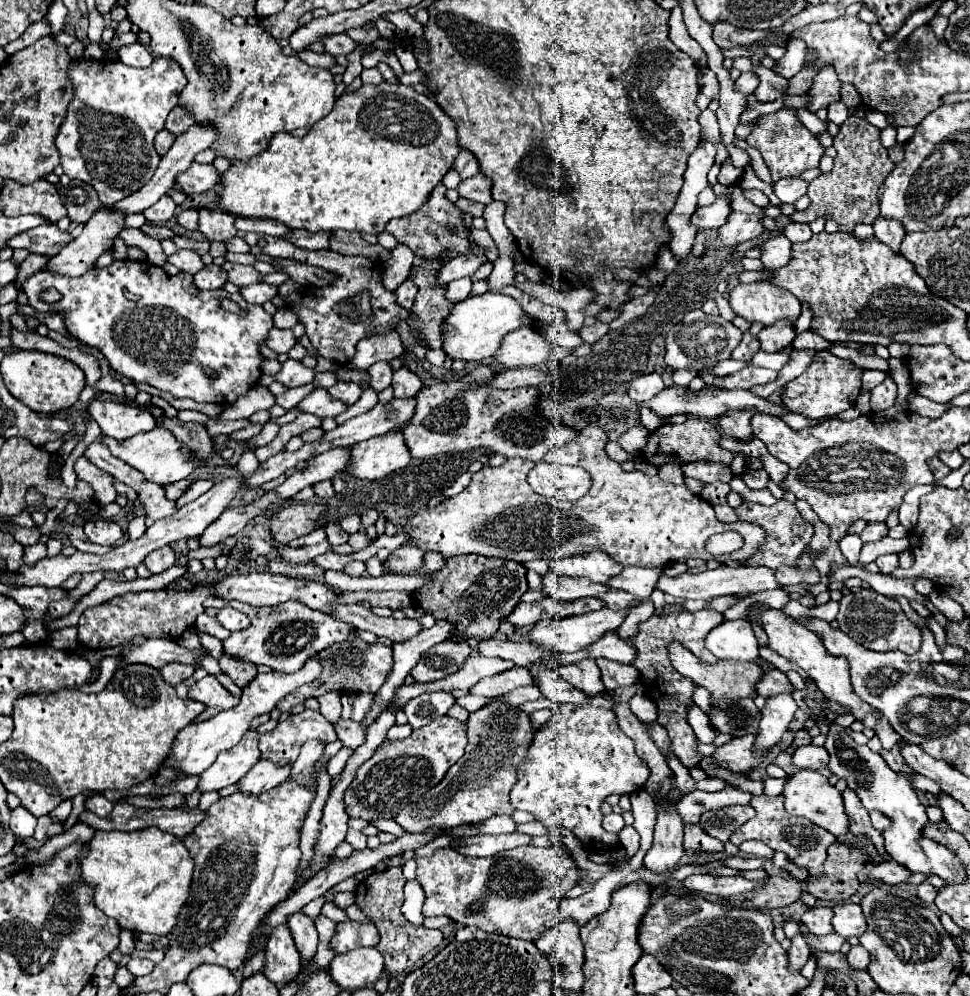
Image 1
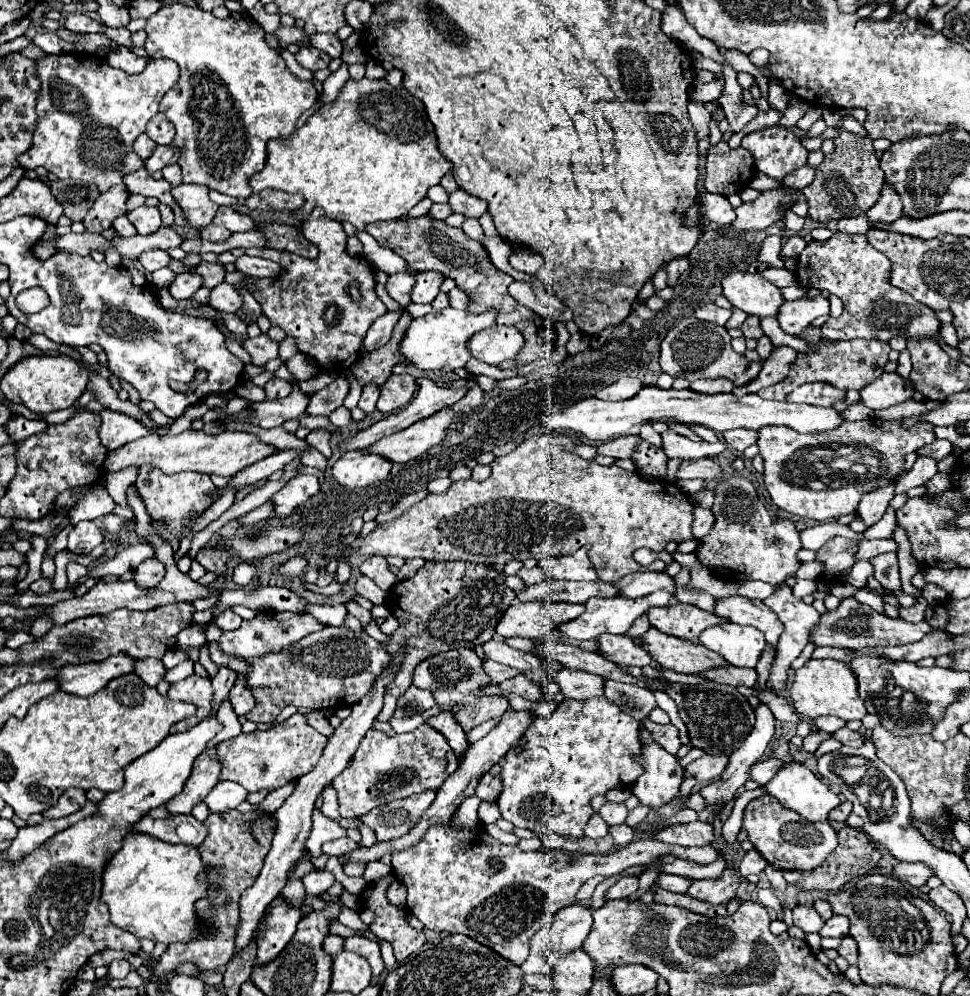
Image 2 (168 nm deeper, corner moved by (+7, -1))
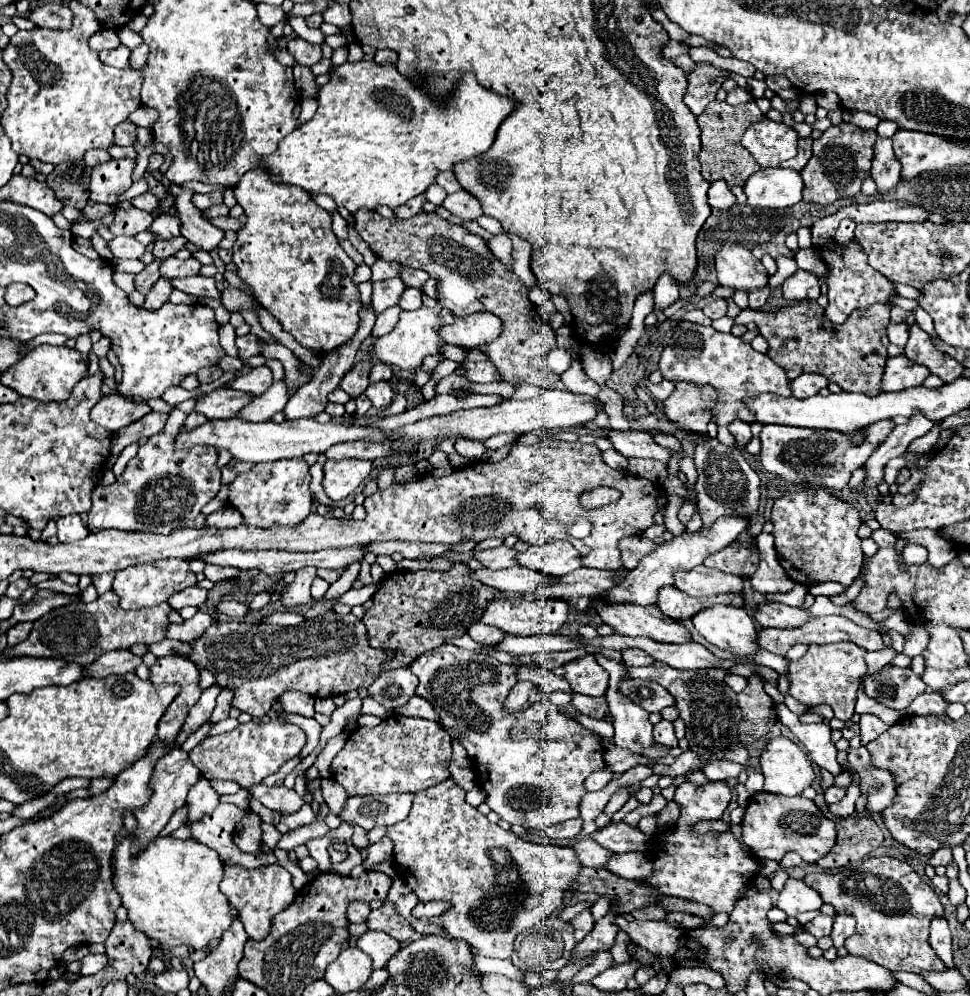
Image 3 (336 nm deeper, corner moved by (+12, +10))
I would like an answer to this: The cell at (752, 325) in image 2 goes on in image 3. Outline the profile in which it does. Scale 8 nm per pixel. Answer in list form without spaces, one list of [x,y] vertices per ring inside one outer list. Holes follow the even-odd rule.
[[[766,285],[764,289],[756,289],[756,291],[750,291],[750,307],[752,309],[762,309],[766,305],[766,299],[770,295],[770,287]]]

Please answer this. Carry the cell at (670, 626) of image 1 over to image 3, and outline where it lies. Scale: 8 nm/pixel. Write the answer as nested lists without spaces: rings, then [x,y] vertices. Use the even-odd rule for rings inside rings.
[[[662,587],[660,589],[660,599],[658,599],[660,611],[664,611],[664,615],[668,615],[672,619],[690,619],[698,611],[702,611],[706,607],[712,607],[716,603],[728,603],[728,605],[734,605],[734,607],[742,607],[744,597],[742,595],[690,597],[690,595],[684,595],[682,591],[678,591],[676,587]]]

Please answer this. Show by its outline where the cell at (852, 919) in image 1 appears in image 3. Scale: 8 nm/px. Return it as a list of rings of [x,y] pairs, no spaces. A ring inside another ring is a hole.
[[[818,915],[818,917],[814,917],[812,921],[808,921],[808,923],[804,925],[804,929],[806,929],[810,935],[814,935],[816,939],[820,939],[820,937],[824,937],[824,935],[830,935],[830,931],[832,931],[832,921],[834,921],[834,917]]]

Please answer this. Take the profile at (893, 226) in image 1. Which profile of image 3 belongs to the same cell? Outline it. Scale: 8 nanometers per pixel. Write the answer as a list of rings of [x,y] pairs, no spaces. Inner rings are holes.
[[[878,137],[874,143],[874,157],[872,157],[872,179],[878,185],[880,193],[888,193],[900,181],[900,161],[894,155],[892,139]]]

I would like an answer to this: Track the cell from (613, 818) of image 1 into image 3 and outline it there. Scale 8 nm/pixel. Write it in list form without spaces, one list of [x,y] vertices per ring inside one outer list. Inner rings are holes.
[[[574,819],[574,821],[568,821],[568,823],[560,823],[560,825],[552,827],[552,829],[556,829],[556,833],[550,835],[548,839],[576,839],[576,835],[582,829],[582,819]]]

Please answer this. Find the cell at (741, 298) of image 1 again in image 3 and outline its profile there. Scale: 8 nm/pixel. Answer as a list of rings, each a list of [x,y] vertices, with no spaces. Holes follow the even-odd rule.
[[[722,245],[714,253],[718,283],[724,287],[754,291],[768,285],[768,275],[760,259],[742,245]]]

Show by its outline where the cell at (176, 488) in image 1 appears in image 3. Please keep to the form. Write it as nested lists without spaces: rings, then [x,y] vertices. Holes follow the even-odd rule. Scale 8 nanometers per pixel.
[[[174,409],[164,429],[158,435],[152,435],[144,445],[140,445],[138,455],[128,461],[124,473],[116,479],[116,483],[108,487],[94,487],[92,509],[88,513],[90,533],[98,533],[102,529],[118,529],[168,535],[194,521],[200,509],[216,497],[222,477],[220,467],[216,465],[218,451],[204,445],[178,449],[174,441],[184,419],[186,413]]]

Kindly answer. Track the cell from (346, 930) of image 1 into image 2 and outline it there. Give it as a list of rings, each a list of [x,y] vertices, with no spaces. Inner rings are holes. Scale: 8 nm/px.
[[[349,936],[345,938],[345,950],[357,952],[361,956],[365,956],[373,968],[373,976],[379,976],[383,972],[383,960],[381,960],[381,952],[379,952],[379,944],[363,938],[363,936]]]

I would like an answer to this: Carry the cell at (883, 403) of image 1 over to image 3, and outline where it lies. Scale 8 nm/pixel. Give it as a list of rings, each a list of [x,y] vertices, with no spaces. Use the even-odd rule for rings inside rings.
[[[906,355],[890,357],[884,371],[884,391],[904,391],[910,387],[920,387],[924,379],[930,375],[928,367],[912,363]]]

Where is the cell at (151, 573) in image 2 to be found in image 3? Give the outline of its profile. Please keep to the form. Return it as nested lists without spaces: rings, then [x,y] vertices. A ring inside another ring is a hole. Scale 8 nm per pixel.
[[[162,559],[152,563],[138,563],[122,571],[116,571],[112,589],[120,597],[120,607],[140,609],[140,607],[152,607],[156,603],[168,601],[170,595],[190,585],[196,585],[196,575],[190,571],[190,565],[186,559]]]

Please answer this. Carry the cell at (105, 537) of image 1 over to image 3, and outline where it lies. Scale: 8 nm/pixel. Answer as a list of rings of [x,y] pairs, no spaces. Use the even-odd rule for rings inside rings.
[[[66,515],[66,517],[60,517],[56,521],[58,525],[58,533],[56,537],[64,543],[70,543],[70,541],[78,541],[78,539],[84,539],[90,531],[88,527],[82,523],[80,515]]]

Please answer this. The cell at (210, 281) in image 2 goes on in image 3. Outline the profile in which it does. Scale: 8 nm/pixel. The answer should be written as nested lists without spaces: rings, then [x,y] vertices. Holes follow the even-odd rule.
[[[168,257],[160,263],[160,273],[162,273],[162,277],[168,277],[168,279],[172,279],[172,277],[190,277],[190,275],[196,275],[200,271],[200,267],[202,265],[192,257],[186,259],[186,261],[176,259],[176,257]]]

